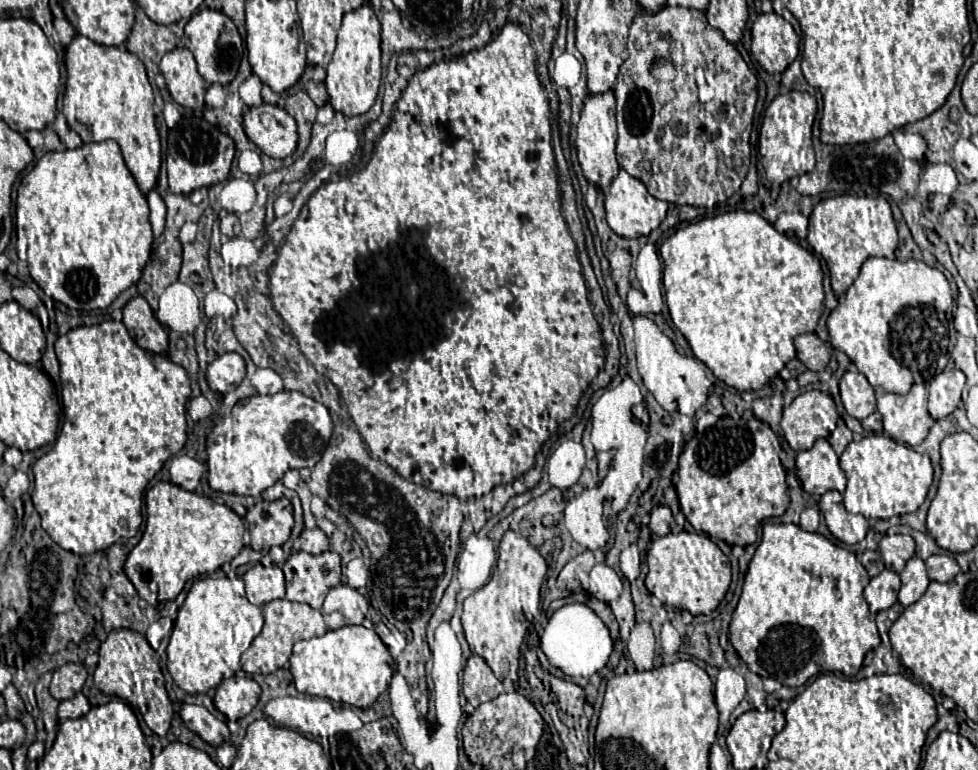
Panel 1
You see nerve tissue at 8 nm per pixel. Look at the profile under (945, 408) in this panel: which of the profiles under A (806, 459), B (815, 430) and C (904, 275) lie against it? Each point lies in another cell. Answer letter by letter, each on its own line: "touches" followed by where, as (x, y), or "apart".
A: apart
B: apart
C: touches (937, 373)

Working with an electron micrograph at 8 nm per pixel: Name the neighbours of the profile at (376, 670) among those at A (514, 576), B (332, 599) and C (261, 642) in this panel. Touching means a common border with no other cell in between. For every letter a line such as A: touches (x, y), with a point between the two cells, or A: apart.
A: apart
B: touches (345, 626)
C: touches (300, 640)

